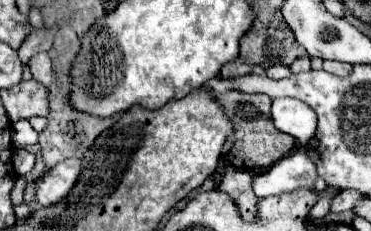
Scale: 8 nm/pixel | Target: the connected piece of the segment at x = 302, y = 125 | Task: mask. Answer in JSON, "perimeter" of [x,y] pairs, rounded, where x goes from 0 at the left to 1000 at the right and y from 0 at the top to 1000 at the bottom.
{"perimeter":[[[755,420],[733,437],[733,524],[744,558],[776,576],[803,602],[803,619],[825,628],[852,567],[852,498],[846,472],[792,420]]]}

